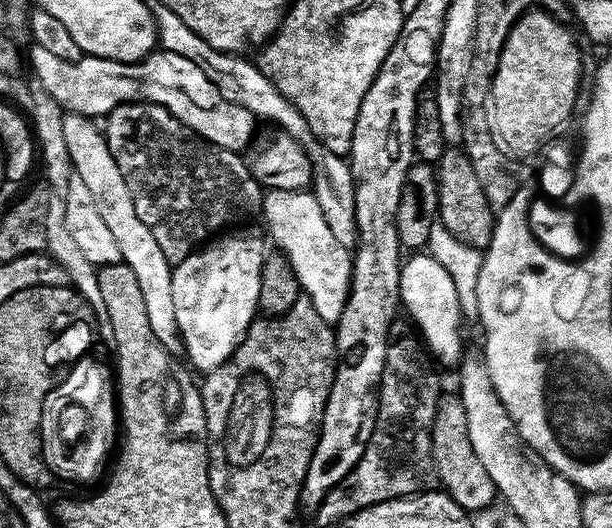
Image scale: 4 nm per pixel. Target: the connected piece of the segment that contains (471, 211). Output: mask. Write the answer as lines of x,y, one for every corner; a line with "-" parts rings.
446,148
443,156
435,164
437,171
437,213
439,226
446,230
449,238
459,240
476,250
485,251
493,235
495,211
489,205
483,192
483,184
479,184
479,176
475,176
475,168
471,168
471,160
464,149

